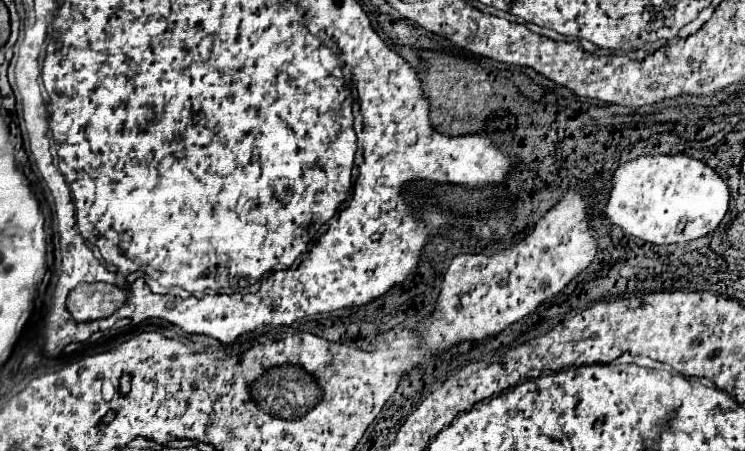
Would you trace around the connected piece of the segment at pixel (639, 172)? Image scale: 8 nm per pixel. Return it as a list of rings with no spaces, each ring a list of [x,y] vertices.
[[[641,155],[635,161],[623,163],[613,173],[613,189],[609,203],[605,207],[605,215],[611,219],[611,223],[619,225],[627,235],[633,235],[637,239],[655,245],[671,245],[671,243],[695,241],[699,237],[713,233],[723,221],[727,209],[729,209],[729,187],[703,161],[687,155]]]

